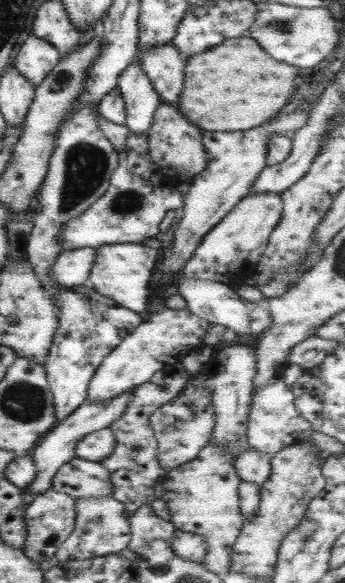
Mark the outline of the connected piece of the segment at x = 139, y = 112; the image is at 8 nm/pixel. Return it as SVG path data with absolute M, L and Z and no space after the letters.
M133 61L118 76L116 89L124 102L124 125L132 133L147 133L154 110L162 103L159 95L152 89L150 80L142 71L140 64Z

